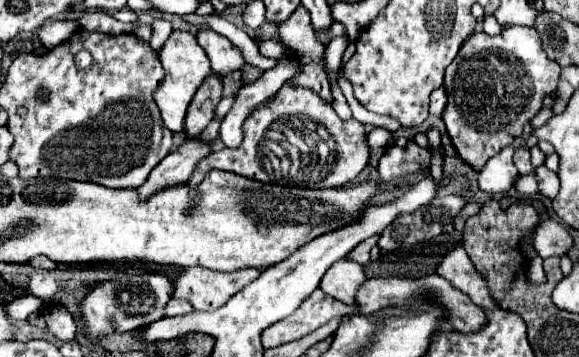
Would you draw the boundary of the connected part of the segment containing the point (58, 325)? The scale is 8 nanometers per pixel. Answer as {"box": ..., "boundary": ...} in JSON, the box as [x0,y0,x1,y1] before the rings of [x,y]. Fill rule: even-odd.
{"box":[44,306,76,340],"boundary":[[[56,306],[56,308],[52,308],[50,312],[46,312],[44,318],[46,318],[48,330],[50,330],[56,338],[60,338],[60,340],[74,340],[76,324],[74,324],[72,314],[70,314],[66,308]]]}

